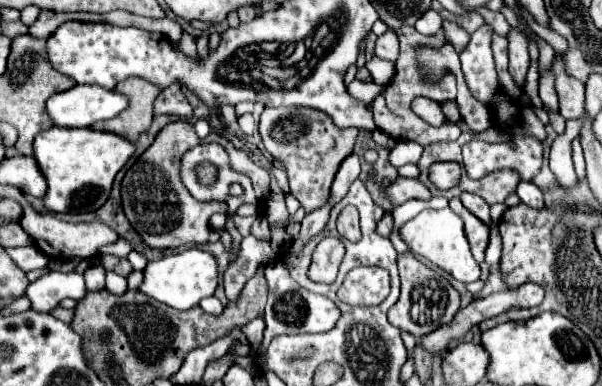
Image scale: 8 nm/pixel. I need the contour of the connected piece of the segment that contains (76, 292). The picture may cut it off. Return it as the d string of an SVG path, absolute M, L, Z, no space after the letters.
M49 272L27 286L25 296L31 300L31 308L37 312L51 312L63 298L73 298L79 302L87 294L81 274L69 272Z

